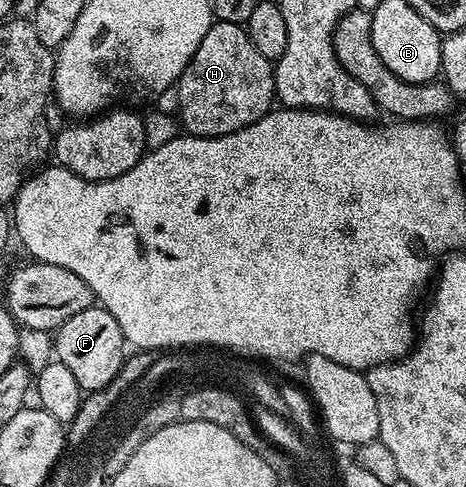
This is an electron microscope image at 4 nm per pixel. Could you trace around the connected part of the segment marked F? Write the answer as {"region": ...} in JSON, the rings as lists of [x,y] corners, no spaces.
{"region":[[[98,304],[85,308],[85,312],[77,312],[77,316],[69,316],[69,320],[65,320],[53,334],[54,357],[73,372],[77,384],[81,384],[85,392],[105,388],[115,379],[125,361],[123,346],[125,339],[121,324]]]}

